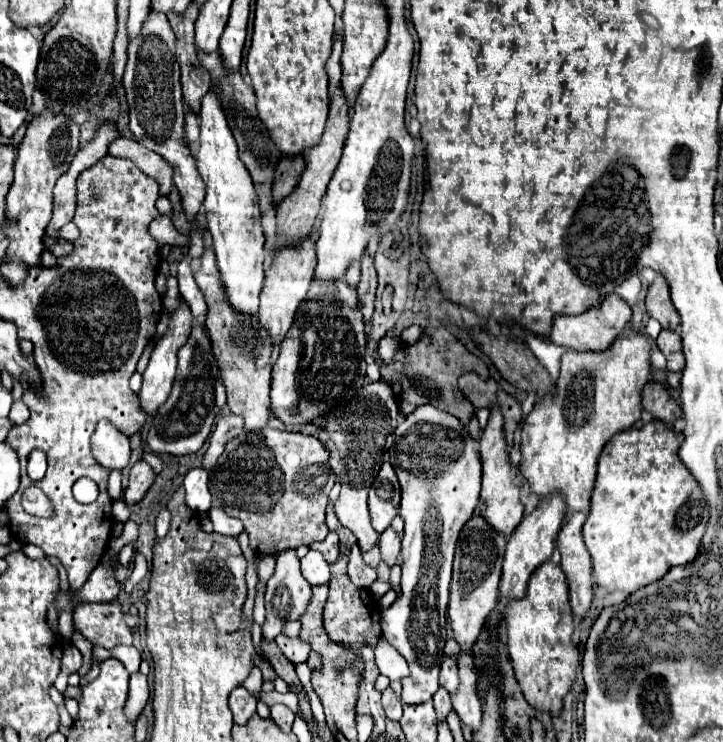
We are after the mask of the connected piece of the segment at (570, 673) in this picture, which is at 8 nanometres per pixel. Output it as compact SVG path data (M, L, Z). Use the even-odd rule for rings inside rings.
M554 561L540 565L530 575L526 595L506 603L504 623L510 661L524 697L532 701L532 707L558 715L562 709L562 699L568 695L580 663L578 649L572 641L576 625L568 605L568 585L562 567Z

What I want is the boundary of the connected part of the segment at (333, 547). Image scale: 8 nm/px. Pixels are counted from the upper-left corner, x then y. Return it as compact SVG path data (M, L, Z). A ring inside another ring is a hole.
M330 533L324 541L320 541L320 543L312 543L310 547L312 547L312 549L318 549L318 551L324 551L326 557L328 557L328 563L333 563L338 559L340 554L338 543L339 538L336 537L336 533Z

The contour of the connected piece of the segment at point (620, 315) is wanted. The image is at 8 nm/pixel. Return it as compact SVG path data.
M610 293L606 295L606 299L598 309L592 307L582 315L556 315L548 341L556 345L564 345L566 349L572 349L572 351L604 351L626 329L630 317L632 317L630 307L618 295Z

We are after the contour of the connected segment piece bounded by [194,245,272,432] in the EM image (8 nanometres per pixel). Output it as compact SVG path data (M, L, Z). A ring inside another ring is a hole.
M204 245L202 267L194 273L194 279L208 303L206 329L212 339L212 349L222 371L222 381L228 389L228 407L234 415L240 415L244 419L244 428L247 432L262 429L270 415L270 397L268 397L270 369L272 369L272 361L270 361L272 343L268 341L270 337L266 335L264 329L260 329L254 317L238 315L228 305L216 269L216 257L210 245Z

